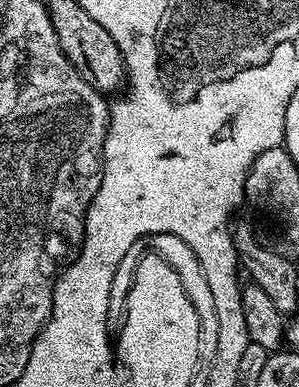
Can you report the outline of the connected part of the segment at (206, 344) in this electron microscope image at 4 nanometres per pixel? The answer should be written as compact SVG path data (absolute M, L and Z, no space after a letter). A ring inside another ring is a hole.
M168 232L148 237L146 241L144 239L138 240L132 246L129 246L129 250L125 252L123 263L119 265L115 272L113 286L109 294L109 306L107 307L108 329L117 330L123 325L123 314L127 311L127 289L131 287L135 265L139 263L140 257L146 255L148 249L165 262L169 262L169 266L173 266L177 278L181 278L181 286L185 286L185 294L189 298L189 302L193 302L193 310L197 310L199 358L200 361L209 362L213 358L217 346L217 306L213 306L213 290L209 290L209 282L201 270L201 262L197 262L197 254L187 243L182 242L181 238L177 238L176 235L171 235ZM146 244L150 248L147 248Z

